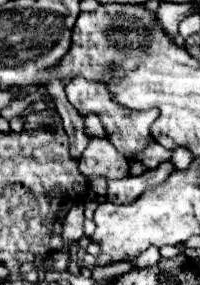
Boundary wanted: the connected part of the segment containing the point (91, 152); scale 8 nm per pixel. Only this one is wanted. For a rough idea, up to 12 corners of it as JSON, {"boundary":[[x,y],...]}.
{"boundary":[[92,138],[80,172],[126,178],[130,162],[106,138]]}

